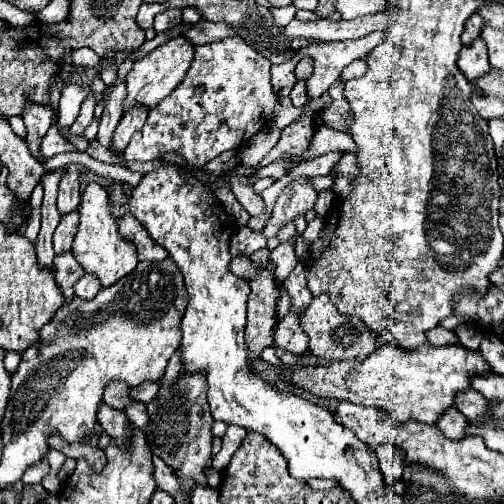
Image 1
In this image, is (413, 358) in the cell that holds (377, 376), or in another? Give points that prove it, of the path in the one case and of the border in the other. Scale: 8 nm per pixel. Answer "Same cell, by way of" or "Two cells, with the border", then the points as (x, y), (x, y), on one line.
Same cell, by way of (396, 367)

